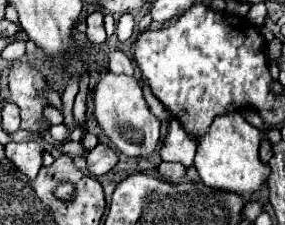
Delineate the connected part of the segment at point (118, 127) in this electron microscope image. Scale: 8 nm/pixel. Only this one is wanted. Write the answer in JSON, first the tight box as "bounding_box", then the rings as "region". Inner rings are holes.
{"bounding_box":[92,70,160,156],"region":[[[104,70],[94,84],[92,92],[94,100],[94,118],[98,126],[104,130],[104,134],[112,140],[112,144],[126,156],[148,156],[158,148],[160,142],[160,120],[150,112],[142,86],[134,76],[124,74],[112,74]]]}

